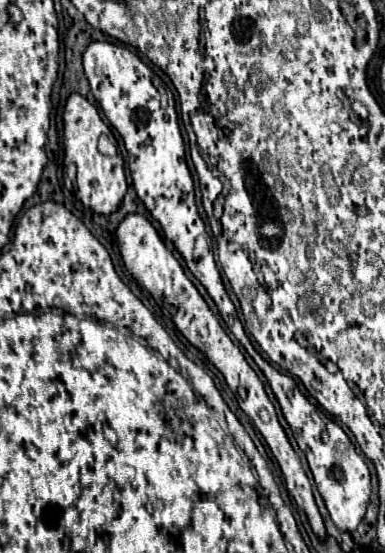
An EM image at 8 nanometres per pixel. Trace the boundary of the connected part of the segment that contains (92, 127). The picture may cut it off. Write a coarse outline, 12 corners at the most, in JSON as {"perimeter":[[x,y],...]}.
{"perimeter":[[72,93],[64,157],[78,167],[76,197],[110,215],[126,195],[123,156],[104,157],[98,109]]}

